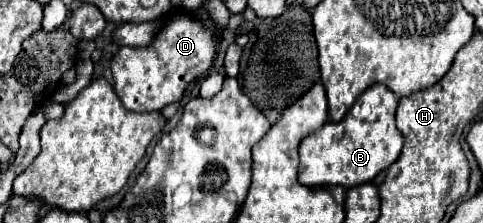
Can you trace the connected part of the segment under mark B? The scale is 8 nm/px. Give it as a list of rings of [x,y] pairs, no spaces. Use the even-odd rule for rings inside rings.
[[[384,85],[368,87],[344,115],[342,121],[328,121],[300,143],[298,179],[302,185],[342,185],[346,189],[372,181],[400,155],[404,137],[394,123],[398,97]]]

